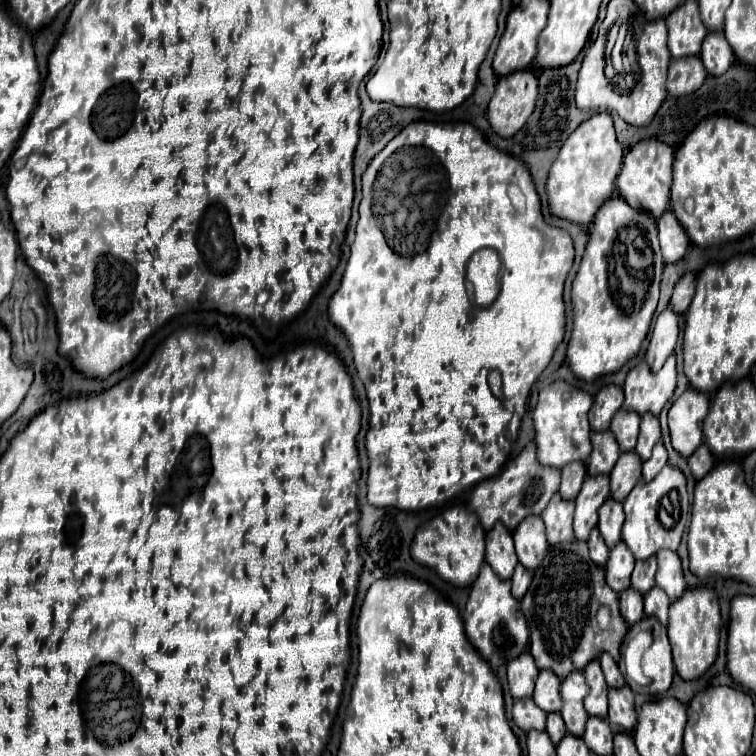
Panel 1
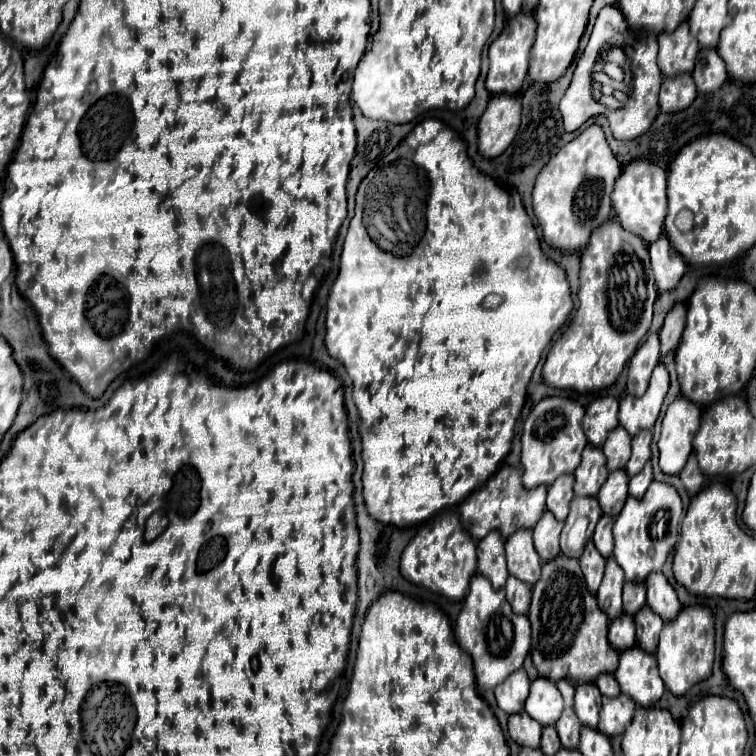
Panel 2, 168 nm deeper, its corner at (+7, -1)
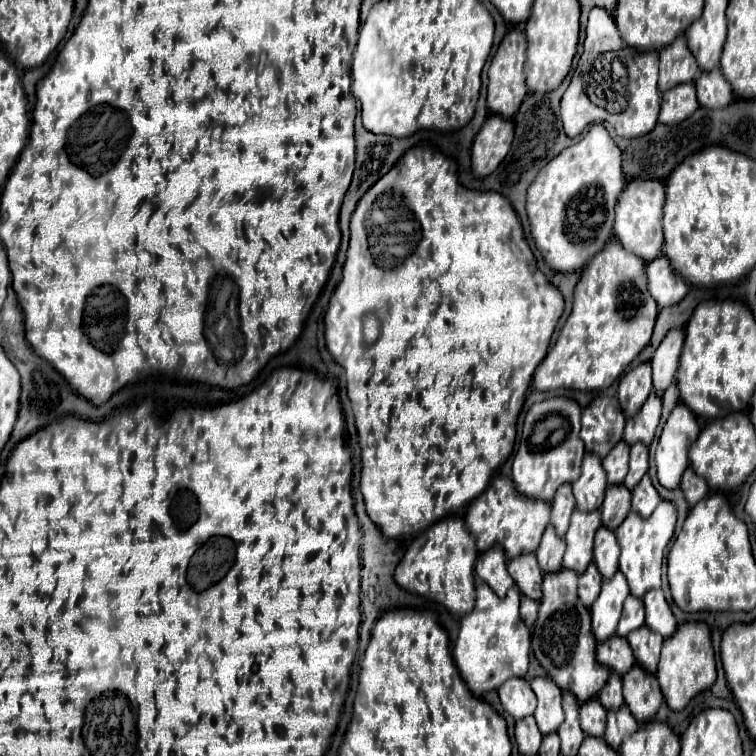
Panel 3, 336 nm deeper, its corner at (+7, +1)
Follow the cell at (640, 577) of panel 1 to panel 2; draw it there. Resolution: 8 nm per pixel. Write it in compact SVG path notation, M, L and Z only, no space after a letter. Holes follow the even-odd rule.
M628 581L624 585L624 613L634 615L646 605L646 585L642 581Z

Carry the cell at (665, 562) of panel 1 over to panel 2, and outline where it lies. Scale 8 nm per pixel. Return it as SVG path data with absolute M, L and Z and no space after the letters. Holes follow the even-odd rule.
M654 571L652 575L648 575L646 579L646 597L648 597L648 605L662 615L664 621L672 619L672 615L676 615L676 611L680 611L680 601L678 595L672 587L672 583L668 581L668 577L662 571Z

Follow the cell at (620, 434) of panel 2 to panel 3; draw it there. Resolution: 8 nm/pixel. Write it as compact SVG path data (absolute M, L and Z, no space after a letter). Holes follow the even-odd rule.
M620 441L620 445L616 445L616 449L612 449L612 453L608 453L608 457L604 457L602 465L608 473L608 483L610 485L620 485L628 473L628 453L630 447Z

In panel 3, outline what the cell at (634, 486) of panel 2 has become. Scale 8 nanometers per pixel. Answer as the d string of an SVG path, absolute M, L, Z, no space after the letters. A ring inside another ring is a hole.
M644 475L642 481L636 485L636 489L632 491L632 511L646 519L646 517L650 517L654 513L658 503L660 503L660 495L654 489L650 477Z

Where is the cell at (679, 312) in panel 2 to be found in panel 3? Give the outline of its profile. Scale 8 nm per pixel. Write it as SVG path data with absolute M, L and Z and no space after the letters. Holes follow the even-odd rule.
M672 329L668 337L660 343L656 349L650 365L652 365L652 377L654 377L654 391L656 395L662 395L670 383L676 377L676 369L680 363L680 351L684 345L684 331L682 329Z

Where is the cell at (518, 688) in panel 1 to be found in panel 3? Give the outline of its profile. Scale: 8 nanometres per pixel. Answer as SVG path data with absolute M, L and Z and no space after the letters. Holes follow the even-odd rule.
M508 679L504 685L500 685L498 695L504 711L514 719L524 719L536 709L536 695L532 693L530 683L526 679Z

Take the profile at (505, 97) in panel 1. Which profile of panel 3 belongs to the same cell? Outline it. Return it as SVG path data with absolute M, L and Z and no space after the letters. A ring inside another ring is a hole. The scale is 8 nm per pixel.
M488 117L482 131L472 145L472 173L474 177L488 177L504 161L514 137L514 125L500 121L500 117Z

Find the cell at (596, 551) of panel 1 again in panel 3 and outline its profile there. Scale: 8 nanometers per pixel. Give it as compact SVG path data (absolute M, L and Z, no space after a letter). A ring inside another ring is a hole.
M588 565L588 569L578 577L578 599L584 607L592 607L592 603L596 601L596 597L600 595L600 585L602 585L602 577L596 569L596 565Z

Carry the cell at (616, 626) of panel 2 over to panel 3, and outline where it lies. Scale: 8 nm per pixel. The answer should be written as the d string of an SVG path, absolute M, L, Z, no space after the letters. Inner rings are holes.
M618 635L596 647L596 661L618 675L628 673L628 669L632 669L632 665L636 663L628 641Z

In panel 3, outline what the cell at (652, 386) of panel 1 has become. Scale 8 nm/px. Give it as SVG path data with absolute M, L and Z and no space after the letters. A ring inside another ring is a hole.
M652 393L648 397L648 401L644 403L644 407L640 409L640 413L632 419L626 421L626 429L624 429L624 441L632 447L634 443L644 443L650 445L660 421L660 409L662 409L662 399L656 397L656 393Z

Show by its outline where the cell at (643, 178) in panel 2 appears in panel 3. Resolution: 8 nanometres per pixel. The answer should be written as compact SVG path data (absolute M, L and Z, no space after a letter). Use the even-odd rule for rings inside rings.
M630 181L620 195L620 205L616 205L616 221L614 221L614 235L620 245L636 253L646 263L654 261L662 253L664 233L662 233L662 207L664 207L666 189L660 181Z

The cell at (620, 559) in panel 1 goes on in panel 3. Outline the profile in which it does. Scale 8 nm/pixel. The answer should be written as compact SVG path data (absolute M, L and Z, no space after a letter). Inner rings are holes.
M618 571L612 579L602 581L602 591L594 601L592 613L592 633L598 643L608 641L616 633L616 625L622 613L622 603L628 597L628 583Z

